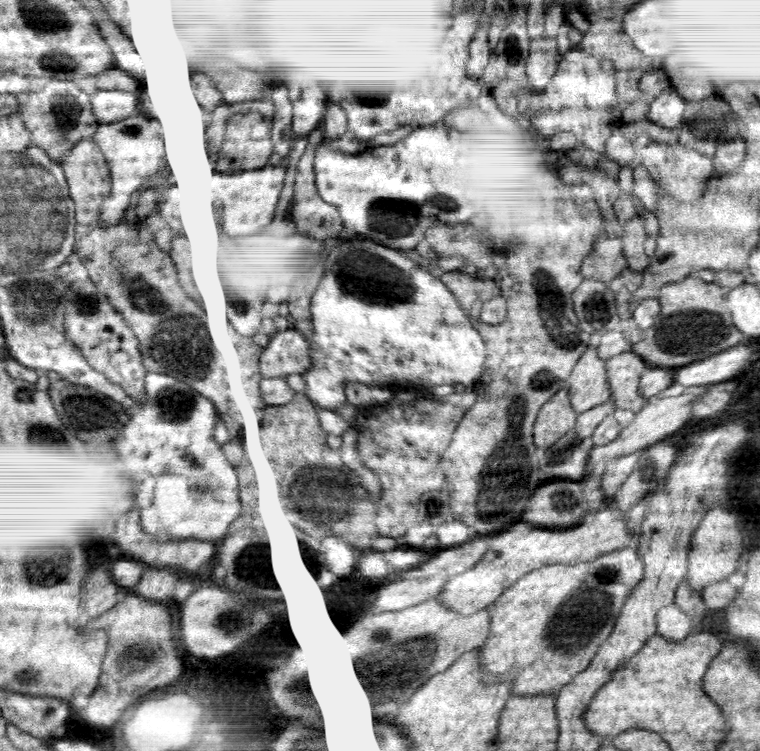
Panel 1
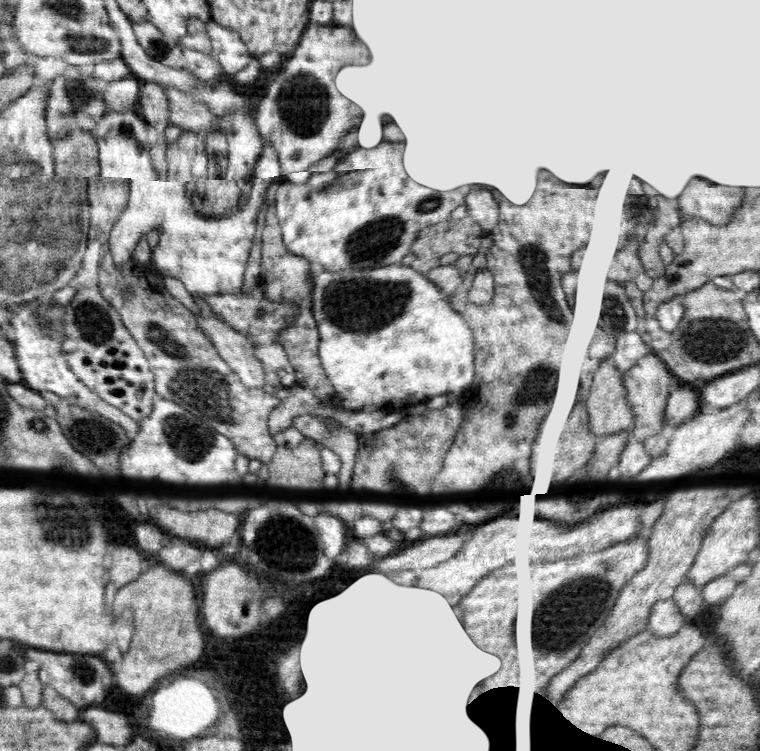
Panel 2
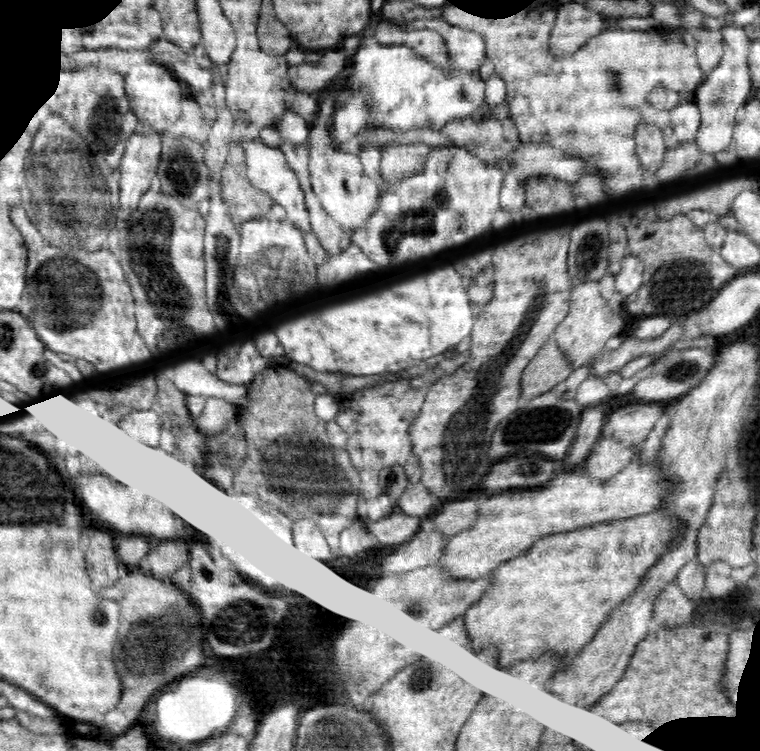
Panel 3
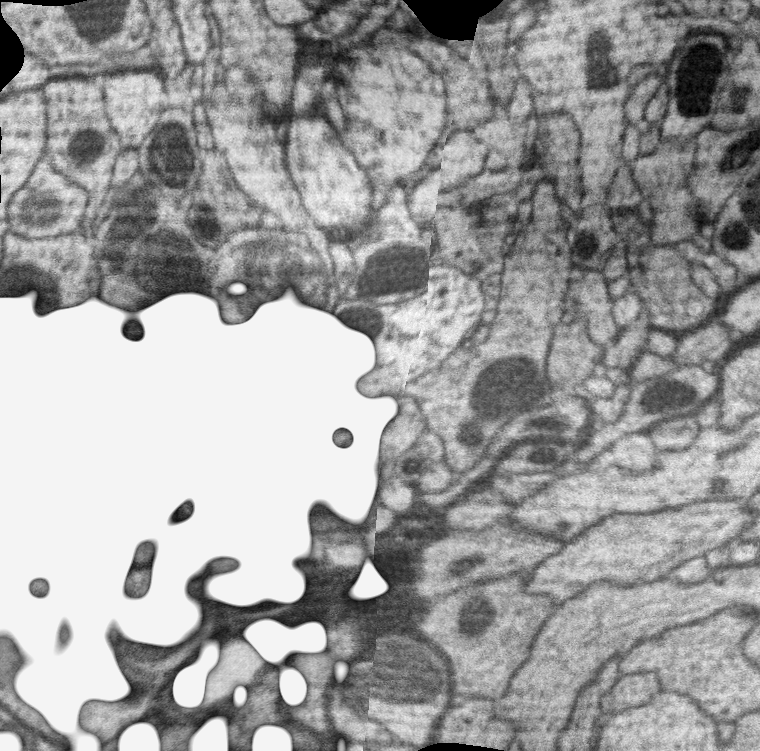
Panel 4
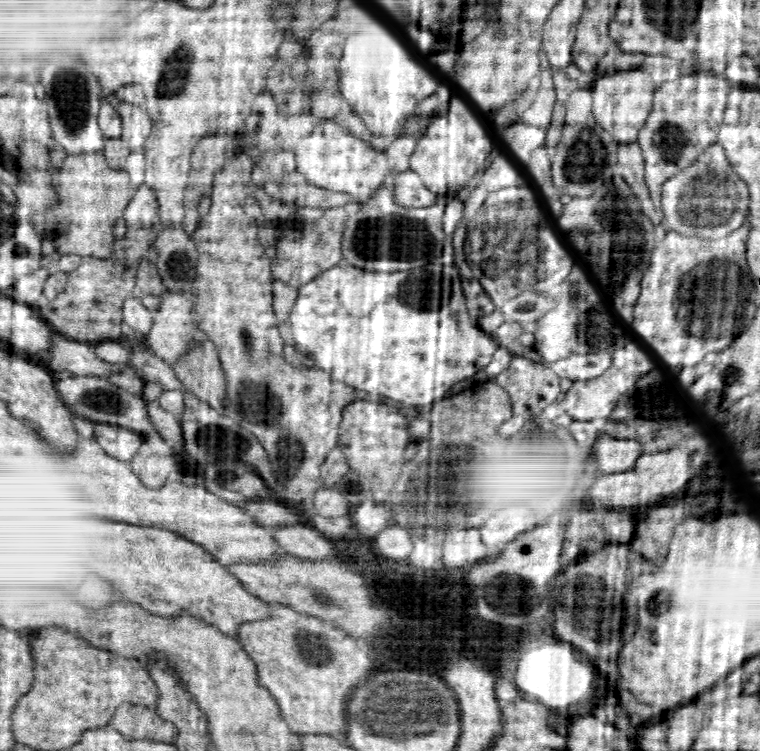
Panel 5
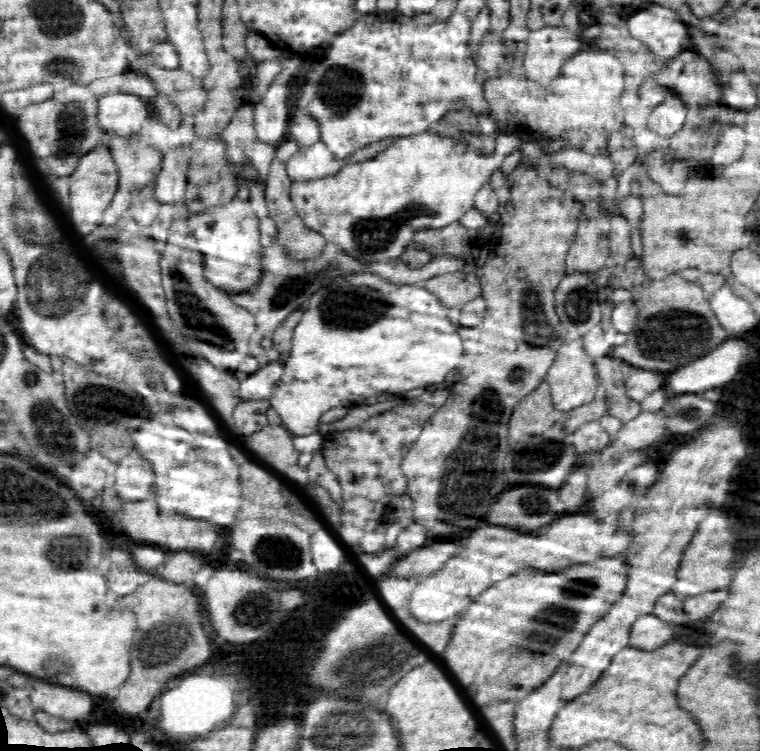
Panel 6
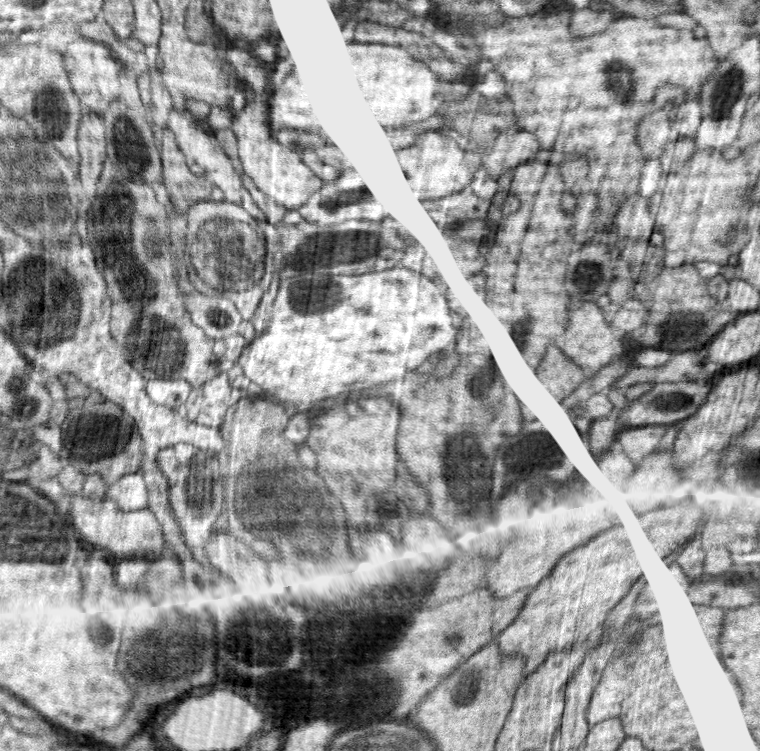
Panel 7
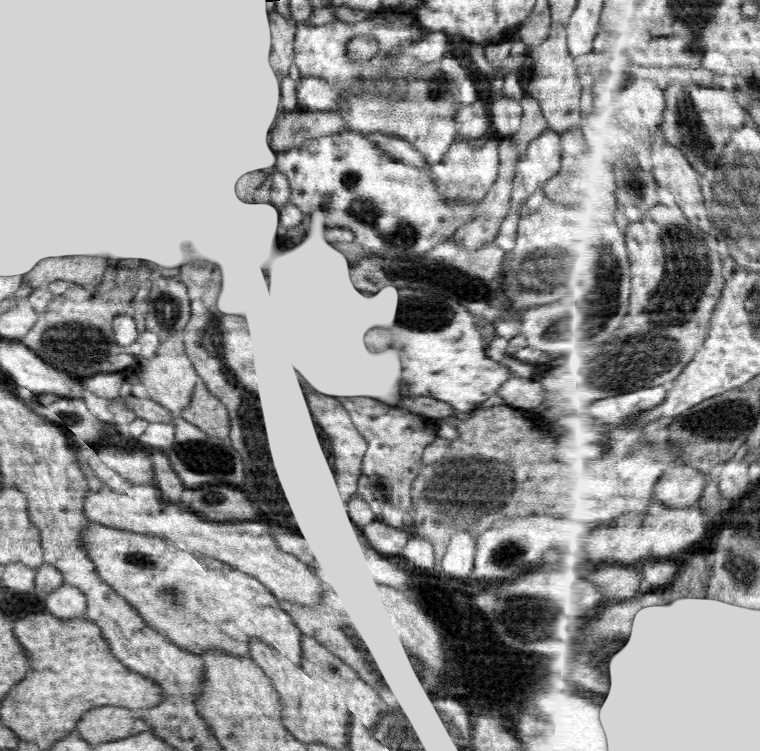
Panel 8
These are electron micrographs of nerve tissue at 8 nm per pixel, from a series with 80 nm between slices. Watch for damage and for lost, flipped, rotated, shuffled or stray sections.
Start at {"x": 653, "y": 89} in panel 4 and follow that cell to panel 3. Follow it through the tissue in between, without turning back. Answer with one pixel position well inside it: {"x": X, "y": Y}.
{"x": 652, "y": 145}

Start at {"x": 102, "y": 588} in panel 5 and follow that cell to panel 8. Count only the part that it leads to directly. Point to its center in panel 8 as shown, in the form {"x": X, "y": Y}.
{"x": 66, "y": 601}

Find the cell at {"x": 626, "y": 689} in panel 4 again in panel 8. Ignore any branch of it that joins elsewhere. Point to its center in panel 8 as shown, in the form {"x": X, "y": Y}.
{"x": 105, "y": 722}

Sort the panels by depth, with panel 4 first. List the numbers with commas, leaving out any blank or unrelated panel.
4, 5, 7, 3, 8, 6, 1, 2

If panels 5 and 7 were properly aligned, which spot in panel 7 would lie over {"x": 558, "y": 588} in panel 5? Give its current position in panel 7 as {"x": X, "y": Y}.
{"x": 208, "y": 621}

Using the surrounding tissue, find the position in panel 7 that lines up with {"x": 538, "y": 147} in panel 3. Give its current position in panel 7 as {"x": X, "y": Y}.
{"x": 530, "y": 139}

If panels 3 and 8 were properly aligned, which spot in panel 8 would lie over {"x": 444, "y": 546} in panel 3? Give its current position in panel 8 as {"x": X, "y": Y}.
{"x": 301, "y": 564}

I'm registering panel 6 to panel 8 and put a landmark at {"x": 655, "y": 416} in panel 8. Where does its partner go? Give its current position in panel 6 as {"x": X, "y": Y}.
{"x": 174, "y": 398}

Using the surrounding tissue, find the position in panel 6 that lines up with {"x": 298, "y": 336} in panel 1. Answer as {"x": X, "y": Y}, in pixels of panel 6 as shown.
{"x": 280, "y": 373}

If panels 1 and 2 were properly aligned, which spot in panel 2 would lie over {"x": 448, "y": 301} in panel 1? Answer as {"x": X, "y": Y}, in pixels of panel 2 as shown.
{"x": 439, "y": 292}

